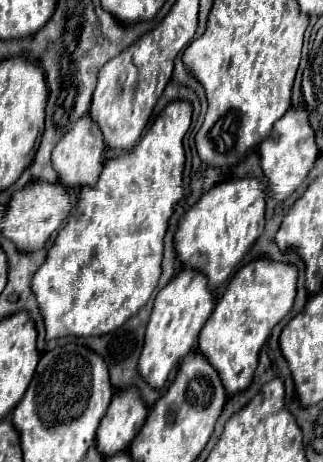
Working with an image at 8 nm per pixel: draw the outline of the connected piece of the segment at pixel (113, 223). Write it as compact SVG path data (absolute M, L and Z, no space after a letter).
M172 101L164 107L164 111L158 115L158 119L152 123L152 127L146 131L146 135L142 137L142 141L128 153L112 157L106 161L104 171L100 175L100 181L94 187L82 187L80 189L80 199L78 205L74 207L74 211L68 217L68 223L62 227L62 231L58 233L54 245L48 249L46 253L46 261L38 267L38 271L32 277L32 291L38 299L42 317L44 317L44 325L46 325L46 339L54 339L54 337L66 337L66 335L80 335L80 337L98 337L98 335L106 335L114 329L118 329L120 325L124 325L130 317L134 317L140 307L150 299L152 291L158 285L160 279L160 265L162 265L162 255L164 255L164 235L168 229L168 221L174 213L174 205L182 199L182 171L184 171L184 145L182 139L186 135L186 131L190 129L192 123L192 105L188 101Z

